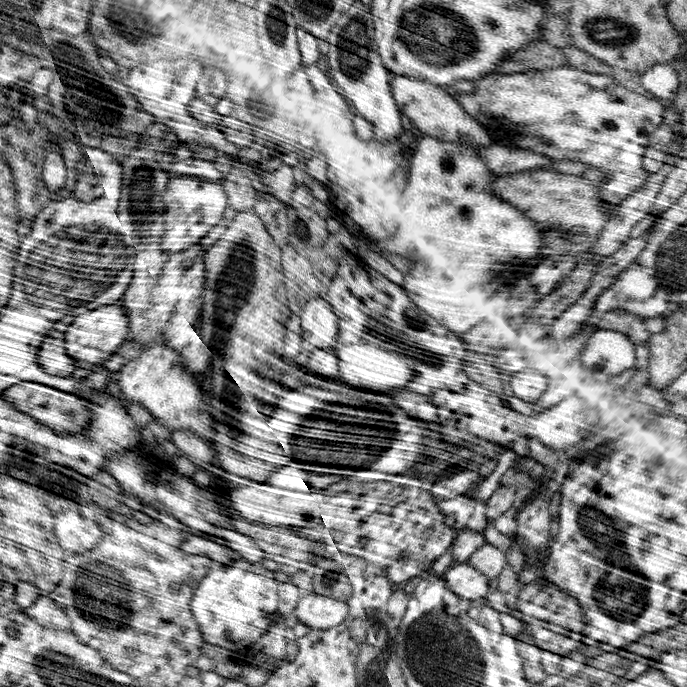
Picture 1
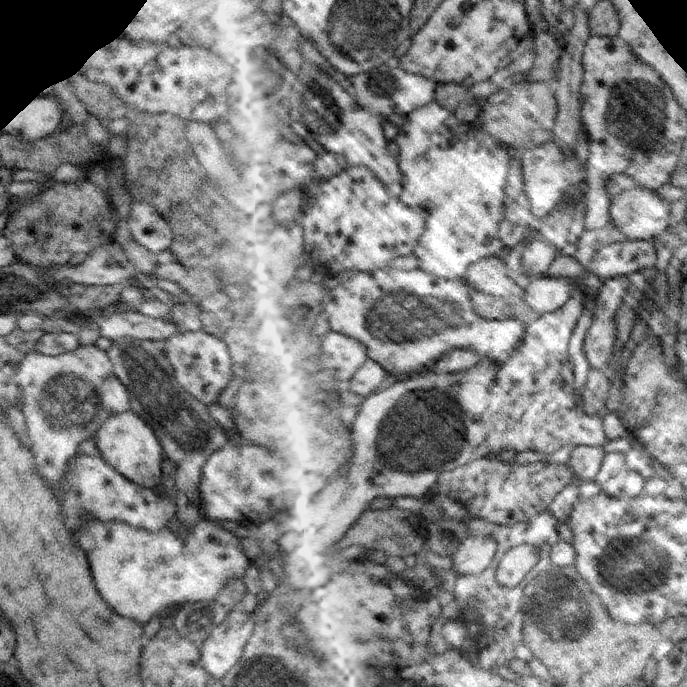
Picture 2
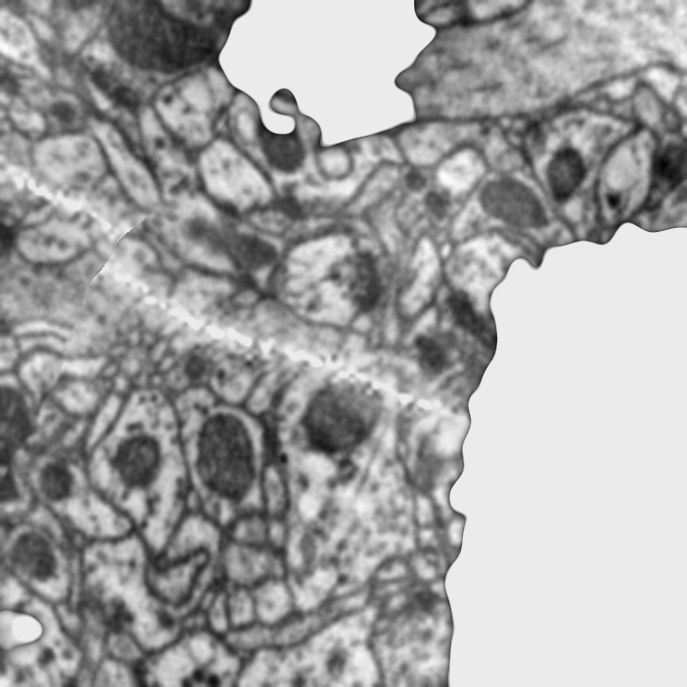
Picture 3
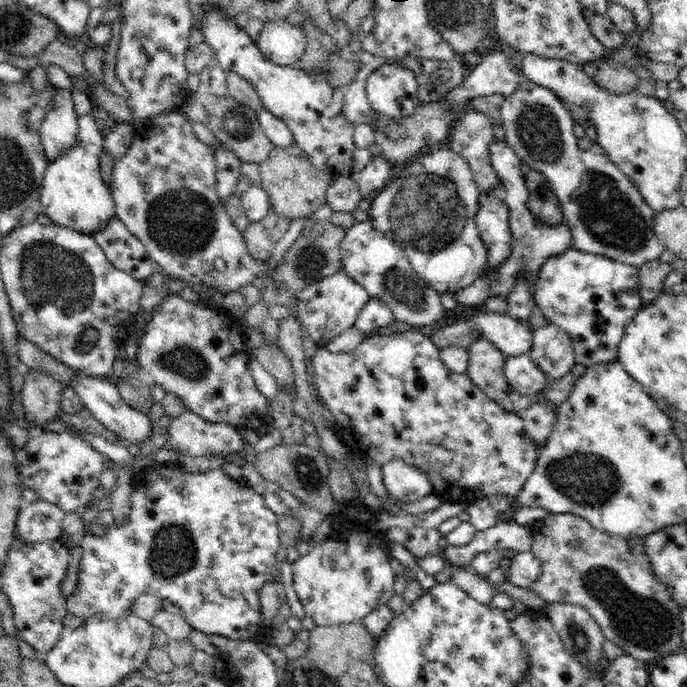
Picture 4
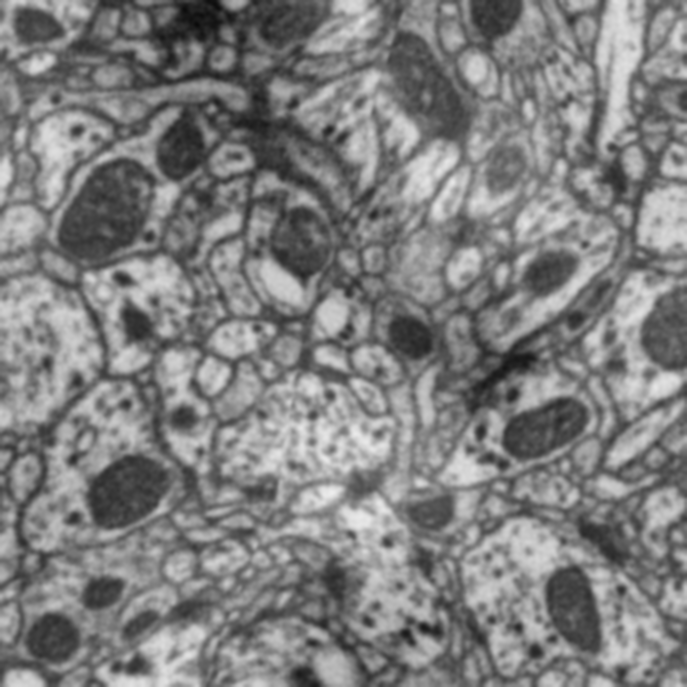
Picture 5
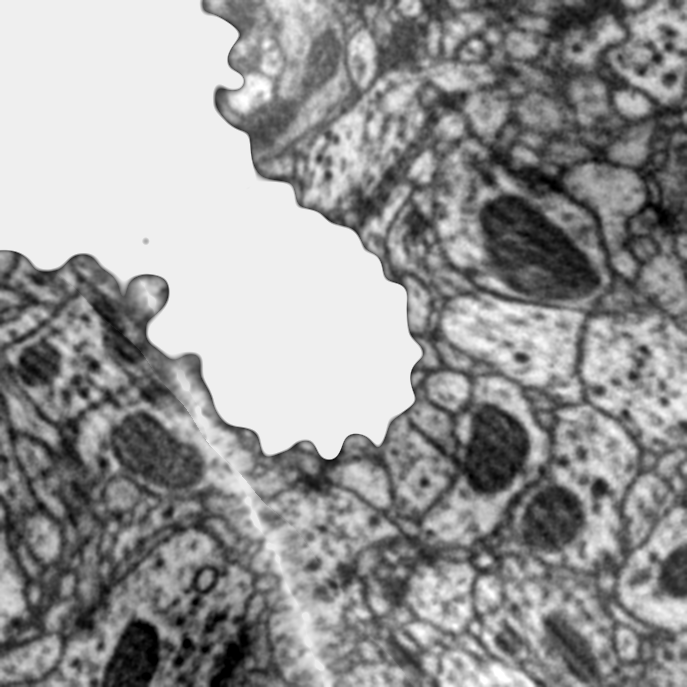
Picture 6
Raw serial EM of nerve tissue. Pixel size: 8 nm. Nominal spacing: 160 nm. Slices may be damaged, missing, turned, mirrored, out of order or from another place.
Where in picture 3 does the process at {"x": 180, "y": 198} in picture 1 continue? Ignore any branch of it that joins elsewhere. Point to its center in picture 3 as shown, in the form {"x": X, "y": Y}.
{"x": 194, "y": 289}

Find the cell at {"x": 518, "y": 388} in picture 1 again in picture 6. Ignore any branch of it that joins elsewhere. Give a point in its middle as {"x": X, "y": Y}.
{"x": 448, "y": 390}

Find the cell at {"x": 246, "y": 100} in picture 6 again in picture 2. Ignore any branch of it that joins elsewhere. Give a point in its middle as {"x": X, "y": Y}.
{"x": 150, "y": 228}

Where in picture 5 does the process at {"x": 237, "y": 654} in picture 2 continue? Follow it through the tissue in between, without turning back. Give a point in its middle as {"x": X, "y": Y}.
{"x": 662, "y": 507}

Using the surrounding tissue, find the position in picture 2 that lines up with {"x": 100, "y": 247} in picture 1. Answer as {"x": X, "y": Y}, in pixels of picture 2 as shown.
{"x": 82, "y": 376}

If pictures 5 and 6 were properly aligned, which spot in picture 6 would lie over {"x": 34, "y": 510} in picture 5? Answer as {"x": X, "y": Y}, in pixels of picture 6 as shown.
{"x": 634, "y": 536}

